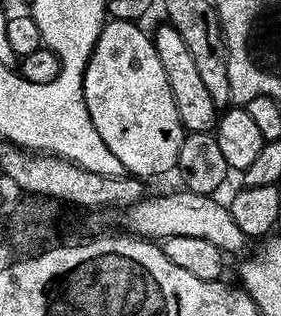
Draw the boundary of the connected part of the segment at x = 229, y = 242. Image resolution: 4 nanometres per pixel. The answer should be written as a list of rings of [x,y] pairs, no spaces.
[[[170,193],[167,197],[147,195],[135,205],[129,206],[130,225],[135,234],[143,239],[165,239],[172,235],[189,235],[196,239],[208,239],[208,243],[216,243],[223,254],[238,253],[248,239],[240,227],[236,227],[236,219],[232,219],[229,208],[217,200],[217,196],[208,193]]]

